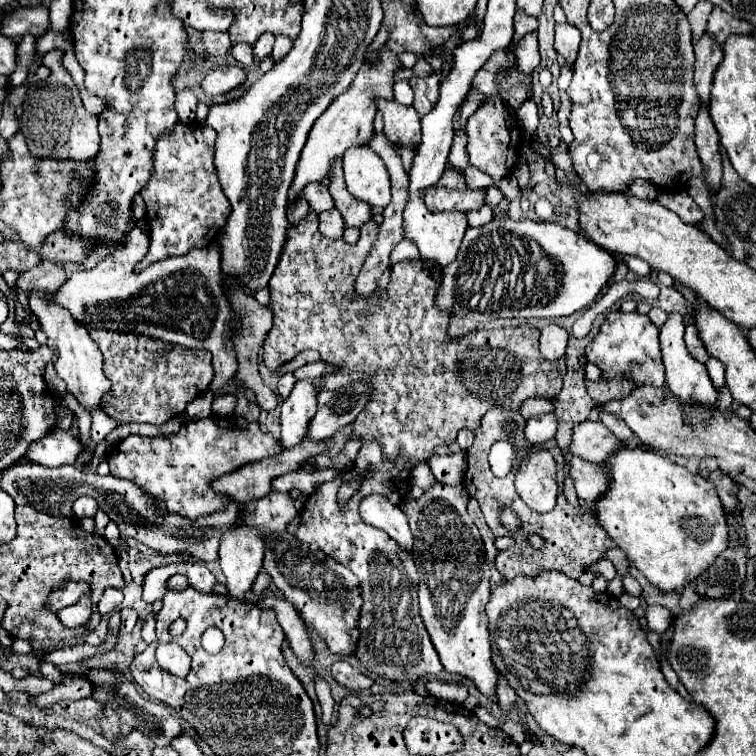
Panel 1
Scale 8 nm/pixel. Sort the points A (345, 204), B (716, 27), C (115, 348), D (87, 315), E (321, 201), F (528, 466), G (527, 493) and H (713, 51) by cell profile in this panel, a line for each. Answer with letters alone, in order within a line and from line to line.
A
B
C
D
E
F G
H

